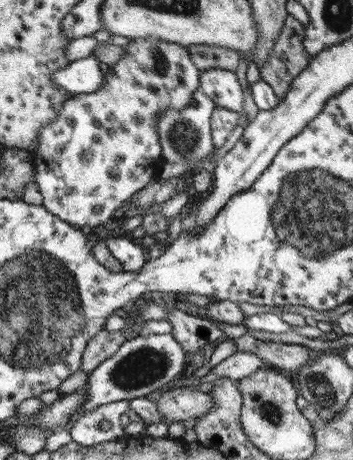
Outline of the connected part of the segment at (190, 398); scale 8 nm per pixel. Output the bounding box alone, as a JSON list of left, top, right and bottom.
[155,382,213,422]

